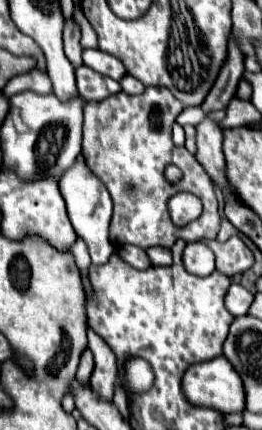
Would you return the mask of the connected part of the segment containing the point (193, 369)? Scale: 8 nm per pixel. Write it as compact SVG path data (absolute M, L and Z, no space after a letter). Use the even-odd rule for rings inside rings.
M216 356L212 360L188 366L188 370L182 376L182 392L184 392L186 400L192 406L214 408L214 410L218 410L222 414L226 414L226 412L242 412L244 410L244 386L242 386L242 380L236 374L234 366L224 356Z

